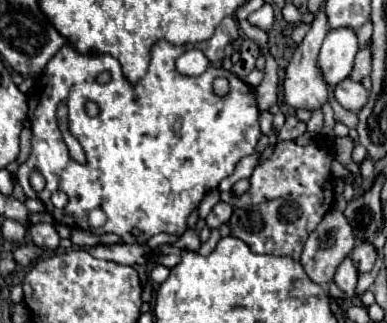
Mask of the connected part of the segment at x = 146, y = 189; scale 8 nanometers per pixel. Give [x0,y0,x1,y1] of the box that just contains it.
[16,16,260,244]

